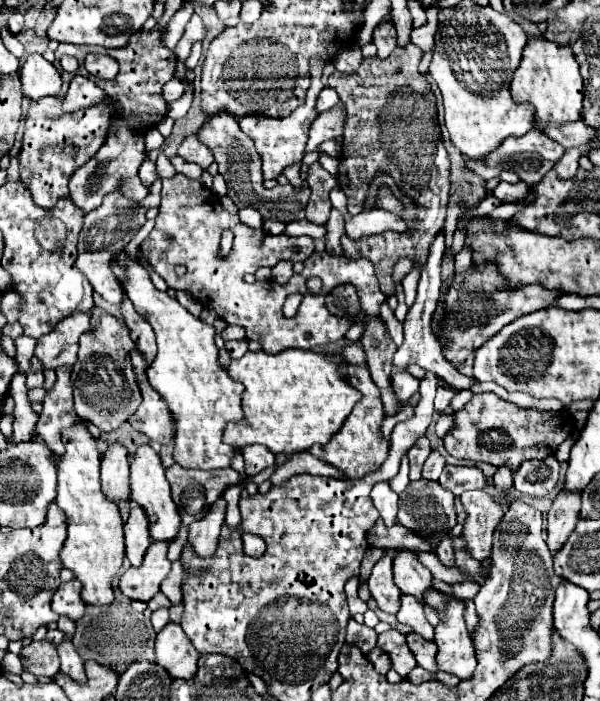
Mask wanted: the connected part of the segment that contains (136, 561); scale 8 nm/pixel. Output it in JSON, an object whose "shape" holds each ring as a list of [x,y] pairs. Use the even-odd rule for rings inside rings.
{"shape":[[[138,505],[130,507],[130,517],[124,523],[124,535],[126,535],[124,543],[126,543],[126,557],[134,567],[142,563],[144,553],[154,543],[148,531],[150,531],[150,525],[146,521],[146,511],[142,511],[142,507]]]}

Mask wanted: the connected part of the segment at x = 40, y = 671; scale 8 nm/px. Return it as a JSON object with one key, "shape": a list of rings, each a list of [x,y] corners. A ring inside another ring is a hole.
{"shape":[[[56,629],[56,631],[48,631],[48,635],[42,641],[32,641],[30,645],[22,647],[20,659],[22,659],[24,671],[28,671],[32,675],[54,677],[60,667],[56,649],[62,639],[64,639],[64,633],[60,629]]]}

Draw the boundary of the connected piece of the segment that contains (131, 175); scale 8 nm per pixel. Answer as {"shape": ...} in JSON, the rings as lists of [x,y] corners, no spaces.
{"shape":[[[116,103],[114,107],[116,107],[116,115],[110,121],[110,133],[106,135],[104,147],[100,147],[94,159],[78,167],[70,177],[70,199],[86,213],[96,209],[102,203],[102,197],[110,191],[122,191],[122,195],[126,195],[128,199],[136,199],[136,201],[142,201],[148,195],[148,189],[140,183],[140,177],[138,177],[138,169],[142,161],[148,157],[146,147],[144,147],[144,137],[146,137],[148,127],[144,125],[132,127],[130,119],[126,119],[118,111]]]}

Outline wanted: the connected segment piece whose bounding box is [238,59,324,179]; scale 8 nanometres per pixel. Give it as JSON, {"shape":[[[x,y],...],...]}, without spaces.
{"shape":[[[310,59],[310,87],[306,93],[306,103],[292,111],[284,119],[268,119],[268,117],[256,117],[256,115],[246,115],[242,117],[240,129],[254,141],[258,155],[262,157],[262,171],[264,179],[276,179],[284,167],[290,167],[294,163],[300,163],[304,157],[304,145],[308,141],[308,127],[316,119],[316,97],[322,91],[322,81],[324,61],[322,59]]]}

